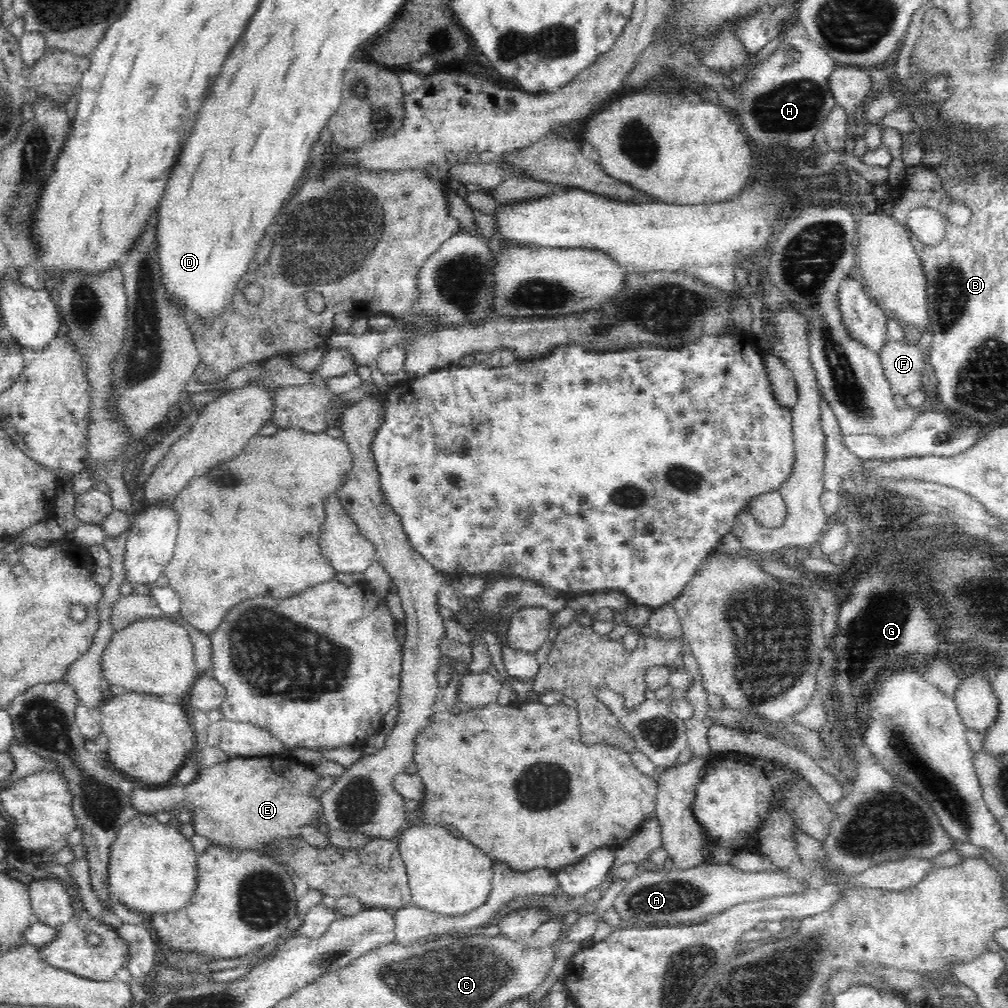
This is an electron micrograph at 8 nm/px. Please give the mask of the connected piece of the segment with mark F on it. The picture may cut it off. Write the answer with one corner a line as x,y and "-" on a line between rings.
886,340
879,350
880,365
893,396
906,396
916,390
922,390
926,353
922,347
901,341

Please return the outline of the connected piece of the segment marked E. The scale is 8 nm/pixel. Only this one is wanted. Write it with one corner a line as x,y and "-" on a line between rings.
231,757
212,768
201,768
190,784
157,789
134,787
128,802
142,815
186,810
192,814
195,834
205,836
210,843
260,850
279,862
268,849
276,837
299,836
303,824
321,821
320,799
312,795
318,780
320,776
313,774
309,765
293,757

